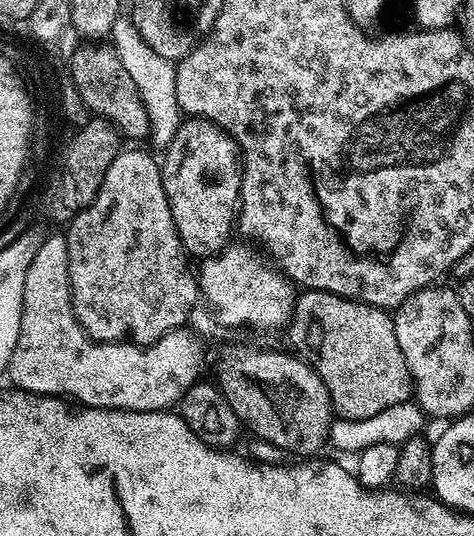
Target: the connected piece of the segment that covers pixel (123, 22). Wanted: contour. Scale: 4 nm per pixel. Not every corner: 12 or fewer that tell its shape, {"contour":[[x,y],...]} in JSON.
{"contour":[[133,17],[108,38],[150,121],[170,146],[184,121],[175,63],[143,40]]}

